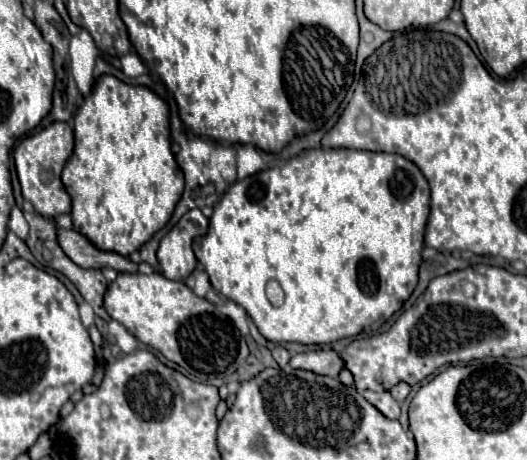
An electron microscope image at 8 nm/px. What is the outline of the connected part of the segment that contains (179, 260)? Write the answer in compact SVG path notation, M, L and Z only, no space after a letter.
M191 209L161 239L161 245L157 249L157 259L167 279L185 281L193 273L197 265L197 259L193 257L193 239L203 237L207 229L209 229L209 219L201 213L201 209Z

